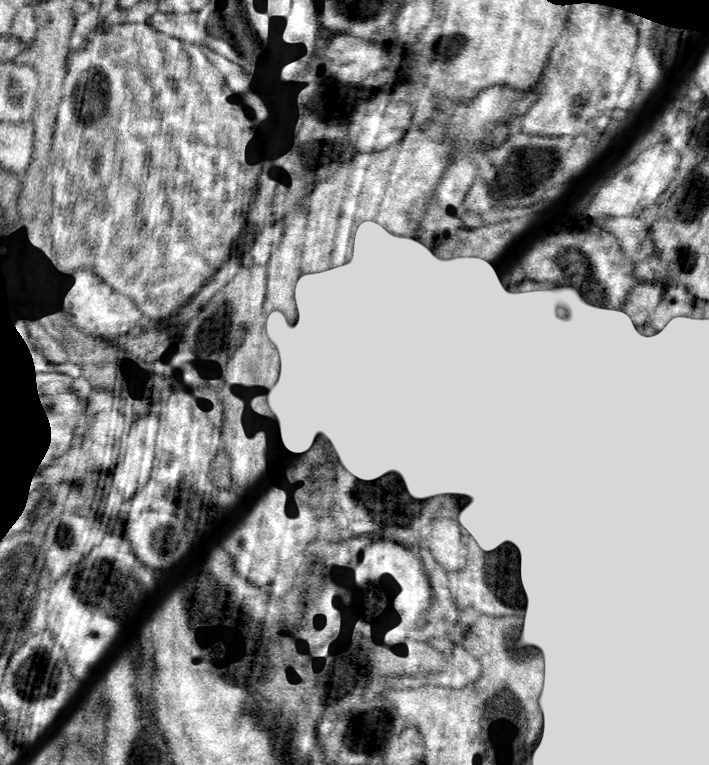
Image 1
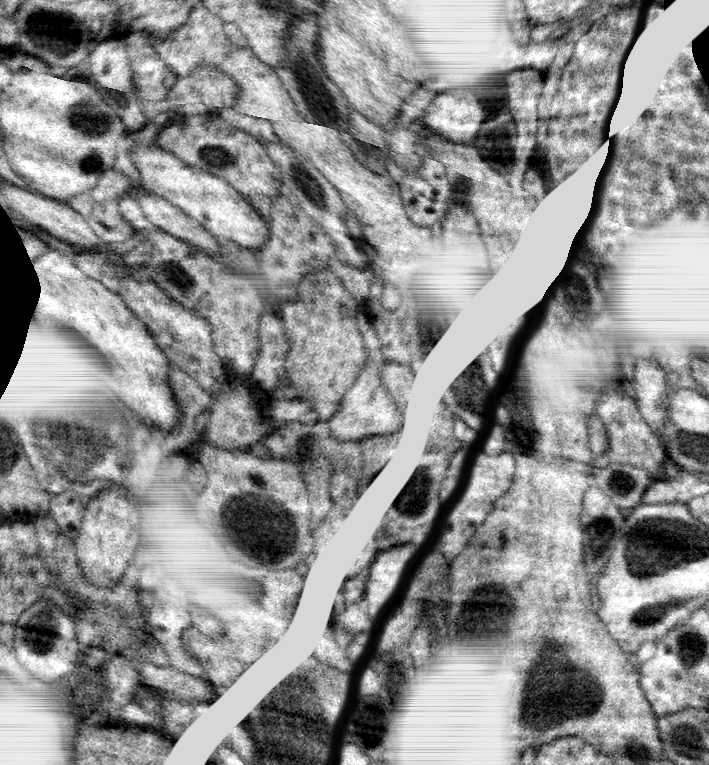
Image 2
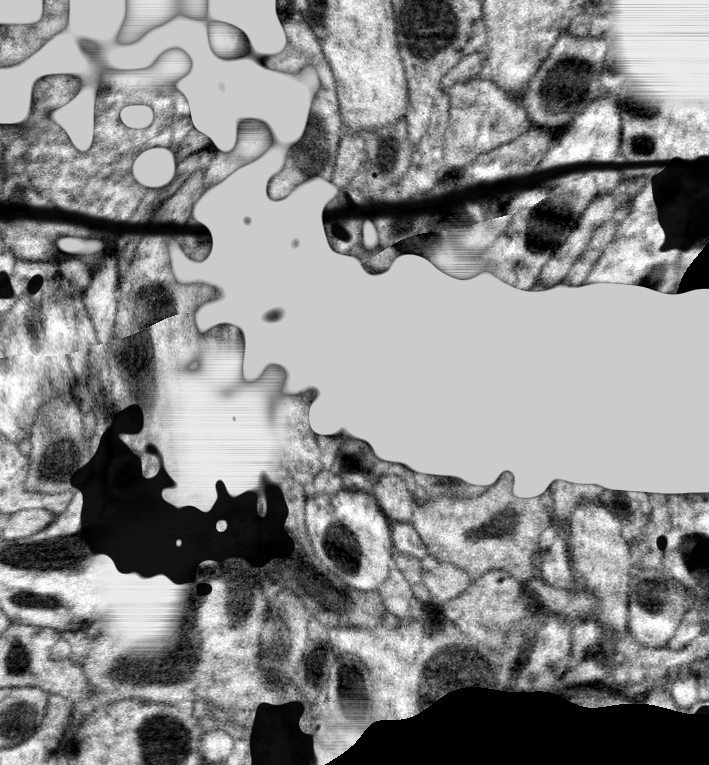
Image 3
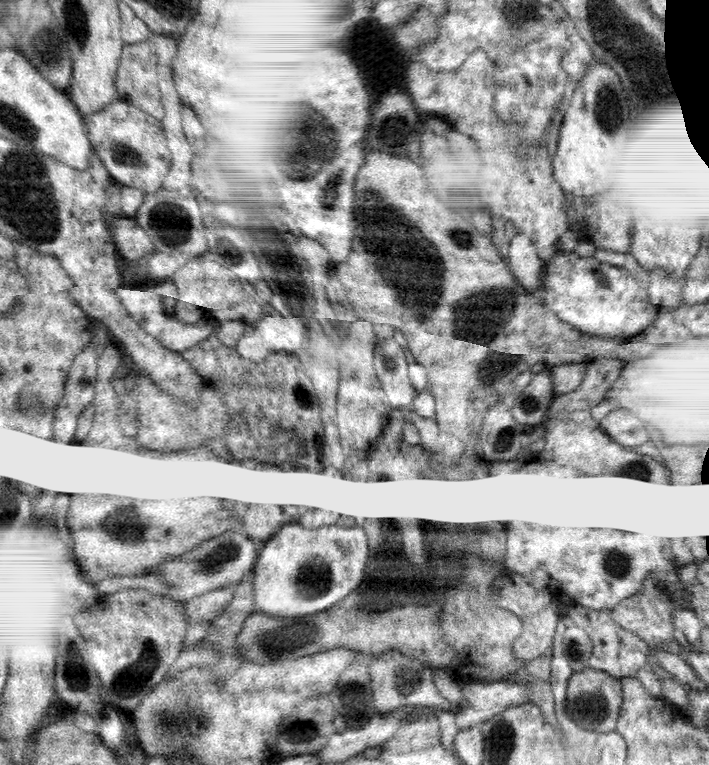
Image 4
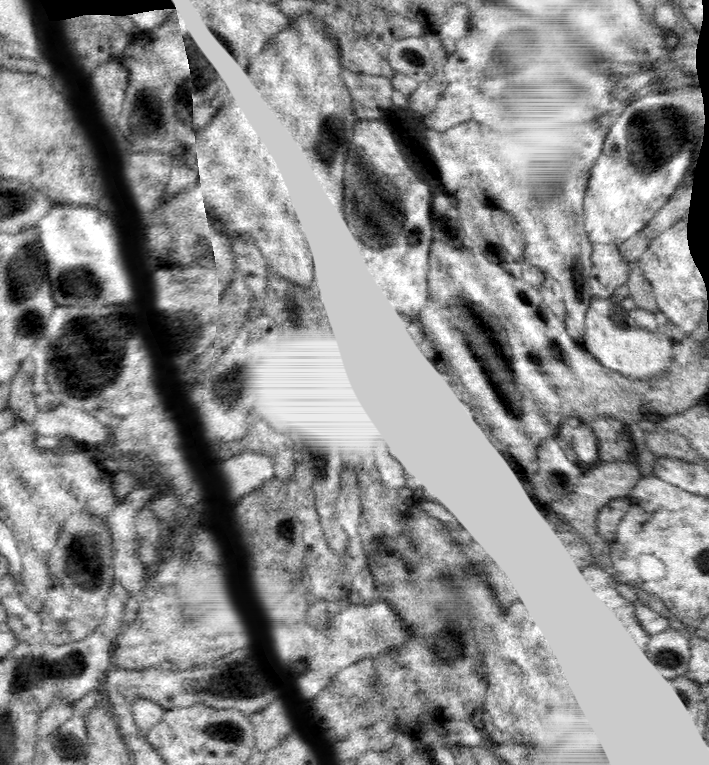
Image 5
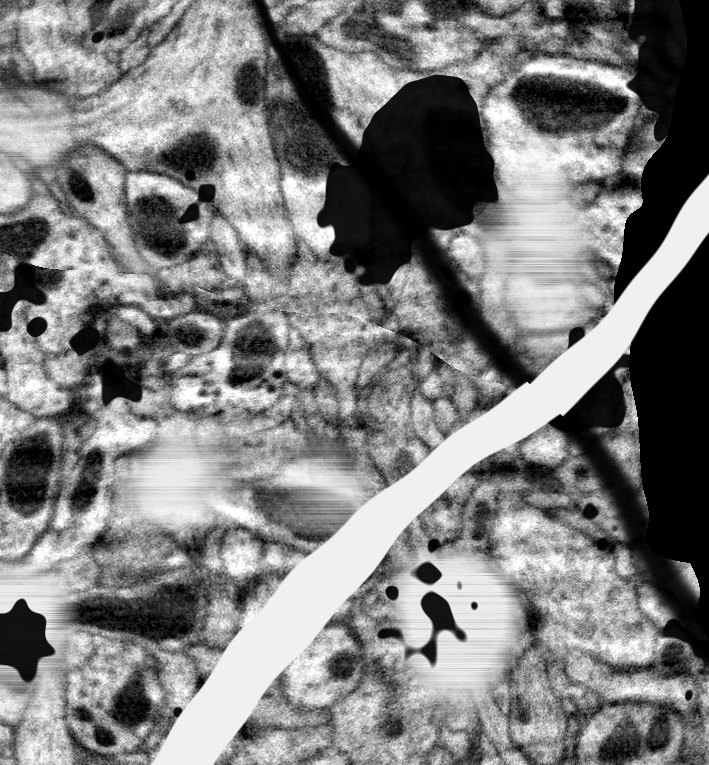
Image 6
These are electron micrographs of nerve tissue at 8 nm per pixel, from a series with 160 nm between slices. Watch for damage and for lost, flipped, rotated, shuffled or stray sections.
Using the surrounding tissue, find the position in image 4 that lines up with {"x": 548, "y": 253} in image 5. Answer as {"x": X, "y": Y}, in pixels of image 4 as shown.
{"x": 514, "y": 188}

